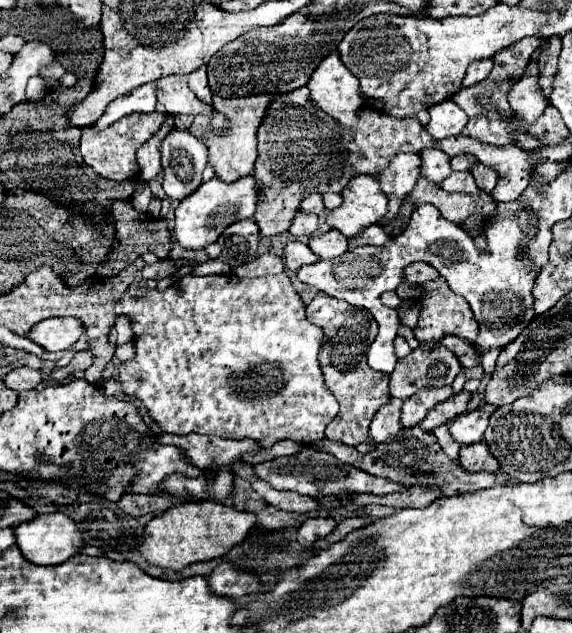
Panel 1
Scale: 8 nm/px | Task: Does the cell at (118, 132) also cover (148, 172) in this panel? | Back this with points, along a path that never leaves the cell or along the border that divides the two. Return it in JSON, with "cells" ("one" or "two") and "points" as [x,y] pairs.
{"cells":"two","points":[[137,179],[140,169],[137,163],[136,152],[161,129],[169,117],[172,117]]}

